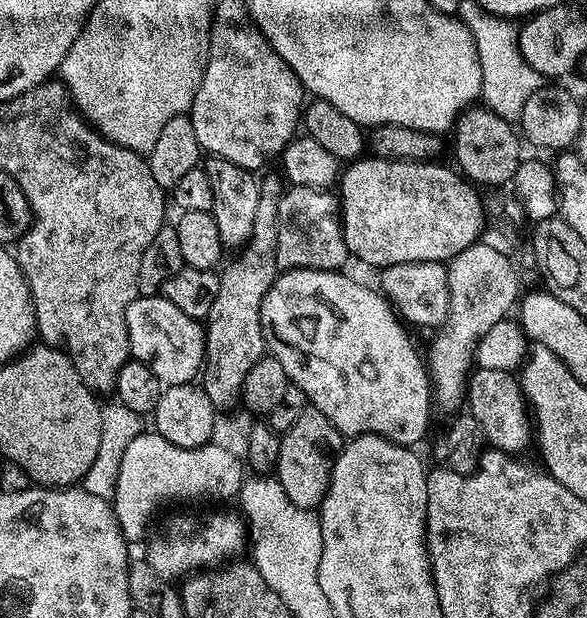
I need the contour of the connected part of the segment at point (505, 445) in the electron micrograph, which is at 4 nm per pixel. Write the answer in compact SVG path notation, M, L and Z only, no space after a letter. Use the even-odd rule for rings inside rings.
M477 367L470 375L466 391L468 412L478 421L485 441L493 448L514 456L530 442L532 424L519 379L511 371Z

